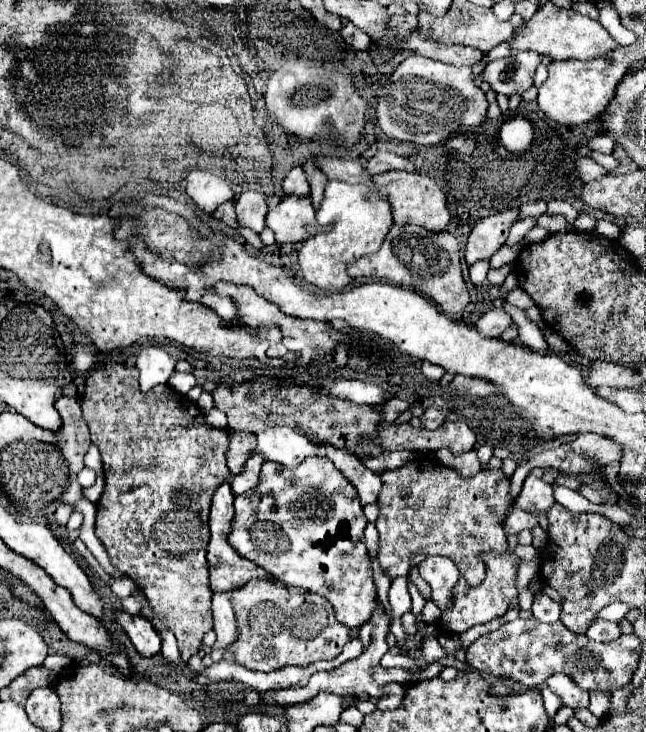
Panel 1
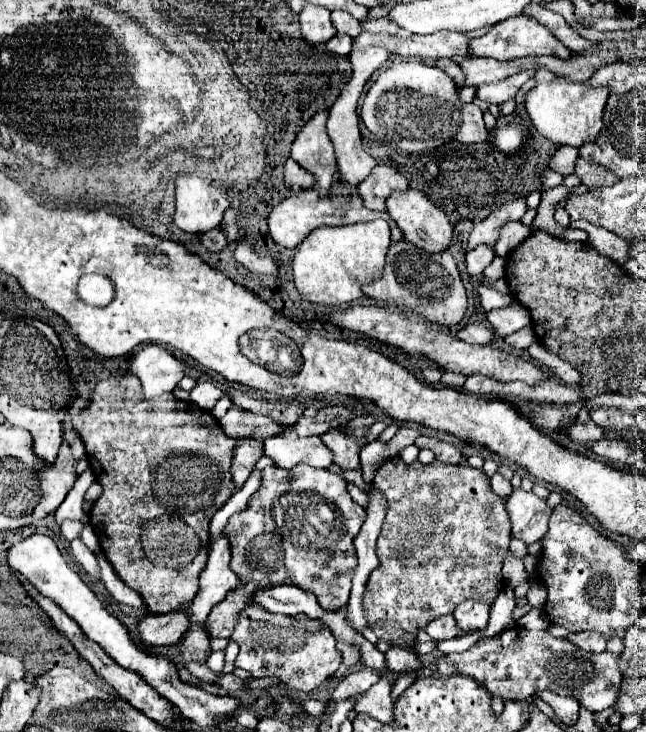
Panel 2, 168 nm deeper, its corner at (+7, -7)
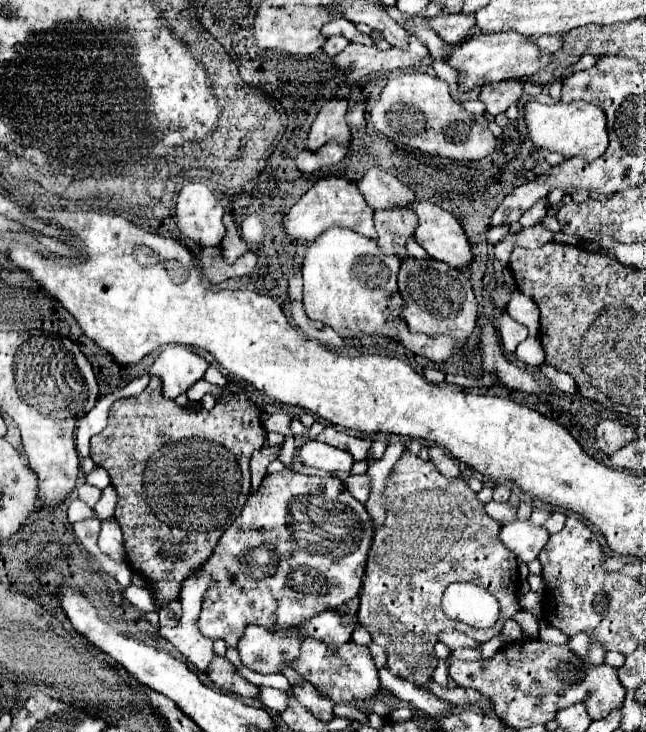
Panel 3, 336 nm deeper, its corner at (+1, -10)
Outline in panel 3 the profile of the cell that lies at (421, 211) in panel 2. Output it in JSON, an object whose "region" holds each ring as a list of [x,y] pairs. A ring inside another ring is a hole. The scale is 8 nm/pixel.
{"region":[[[416,202],[414,212],[418,216],[414,238],[430,258],[448,262],[454,268],[470,264],[470,242],[466,240],[460,222],[450,212],[430,202]]]}

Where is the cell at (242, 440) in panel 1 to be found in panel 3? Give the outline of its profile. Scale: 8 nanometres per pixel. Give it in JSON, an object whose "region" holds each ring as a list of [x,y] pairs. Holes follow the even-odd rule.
{"region":[[[262,446],[260,450],[254,452],[250,460],[250,472],[252,472],[252,492],[258,490],[262,478],[266,476],[266,468],[272,460],[276,460],[280,446]]]}

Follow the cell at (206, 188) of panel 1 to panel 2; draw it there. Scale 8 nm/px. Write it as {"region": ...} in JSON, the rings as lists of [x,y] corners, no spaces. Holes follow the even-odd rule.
{"region":[[[184,175],[176,179],[174,223],[186,233],[202,235],[220,227],[224,211],[230,207],[220,189],[206,179]]]}

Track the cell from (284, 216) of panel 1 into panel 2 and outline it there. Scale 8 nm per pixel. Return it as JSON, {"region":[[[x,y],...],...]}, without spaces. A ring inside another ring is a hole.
{"region":[[[302,189],[290,197],[286,197],[282,203],[278,203],[270,217],[268,217],[268,225],[270,225],[270,235],[272,239],[280,245],[280,247],[288,247],[294,249],[296,245],[300,245],[310,231],[318,229],[322,226],[341,226],[355,223],[366,223],[376,219],[378,213],[370,211],[364,207],[362,199],[358,195],[332,195],[332,197],[320,197],[316,189]]]}

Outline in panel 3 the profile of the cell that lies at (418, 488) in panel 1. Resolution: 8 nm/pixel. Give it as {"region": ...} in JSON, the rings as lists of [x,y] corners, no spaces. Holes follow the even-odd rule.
{"region":[[[404,452],[404,454],[400,456],[400,460],[394,464],[394,468],[392,468],[392,472],[390,472],[390,476],[388,476],[388,482],[386,482],[386,498],[388,498],[388,516],[386,516],[384,526],[378,528],[378,530],[374,532],[374,540],[372,540],[372,546],[370,546],[370,552],[368,552],[366,576],[364,576],[362,590],[360,590],[360,616],[358,616],[358,620],[360,620],[360,624],[370,632],[372,642],[380,644],[380,646],[386,650],[386,654],[388,654],[388,668],[390,668],[394,674],[398,674],[398,676],[402,676],[402,678],[414,682],[416,686],[424,686],[424,684],[430,680],[430,676],[432,676],[432,672],[434,672],[434,668],[436,668],[436,662],[432,662],[432,660],[436,660],[434,644],[438,642],[438,634],[440,634],[444,628],[450,626],[450,620],[446,618],[446,614],[442,612],[442,606],[440,606],[444,590],[446,590],[452,582],[470,582],[470,584],[476,584],[476,586],[486,588],[490,594],[496,596],[496,600],[500,602],[500,618],[498,618],[498,622],[496,622],[492,628],[476,630],[476,628],[472,628],[472,626],[468,626],[468,624],[464,624],[464,622],[460,622],[460,626],[458,626],[458,630],[468,632],[468,634],[474,636],[478,642],[488,642],[492,636],[500,634],[500,630],[504,628],[504,622],[510,620],[510,618],[520,610],[518,600],[516,600],[516,592],[518,592],[518,584],[520,584],[518,560],[516,560],[514,552],[508,550],[508,548],[502,544],[502,540],[498,538],[502,526],[500,526],[494,518],[490,518],[490,516],[486,514],[484,504],[478,502],[478,496],[468,488],[468,484],[466,484],[460,476],[458,476],[458,478],[448,478],[448,476],[440,474],[438,468],[436,468],[430,460],[422,460],[420,456],[416,456],[416,454],[412,454],[412,452]]]}

